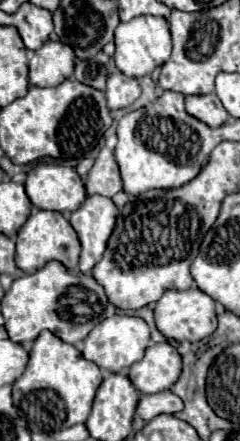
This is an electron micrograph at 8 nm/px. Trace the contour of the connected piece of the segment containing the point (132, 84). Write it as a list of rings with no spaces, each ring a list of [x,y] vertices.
[[[120,71],[112,73],[112,77],[108,77],[106,99],[108,99],[110,109],[130,107],[138,97],[140,97],[140,85],[136,79],[130,79],[130,77],[122,75]]]

